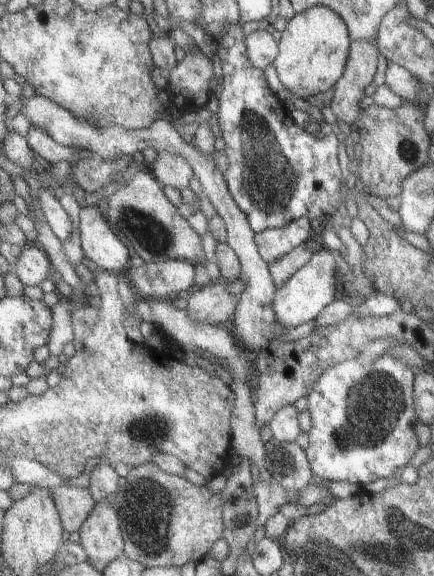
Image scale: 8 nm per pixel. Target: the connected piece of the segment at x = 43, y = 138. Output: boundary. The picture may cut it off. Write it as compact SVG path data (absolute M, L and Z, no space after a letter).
M31 125L27 138L38 157L44 158L45 162L50 164L56 164L62 162L62 160L70 162L76 156L74 147L66 147L59 144L52 138L50 132L46 132L40 126Z

